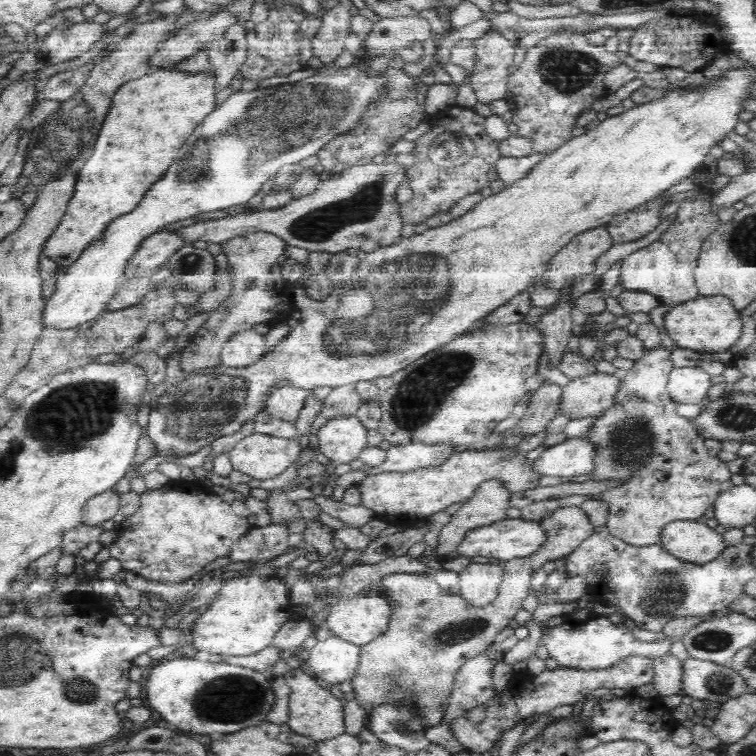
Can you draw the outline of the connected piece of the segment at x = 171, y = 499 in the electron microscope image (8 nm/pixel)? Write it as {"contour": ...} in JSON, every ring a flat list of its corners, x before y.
{"contour":[[160,487,147,489,139,495,140,507,119,524,117,540,109,546,109,551,111,556,121,562,123,570,144,576,148,580,170,584,189,579,206,564,226,556,232,544,252,528,246,517,235,515,230,507,231,504,212,491,195,493]]}

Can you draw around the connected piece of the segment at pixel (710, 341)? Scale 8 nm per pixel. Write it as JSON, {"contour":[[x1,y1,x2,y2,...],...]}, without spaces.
{"contour":[[699,296,678,304,663,316,666,334,676,342,680,350,690,348,702,352,718,352,730,349,742,334,743,319,726,296]]}

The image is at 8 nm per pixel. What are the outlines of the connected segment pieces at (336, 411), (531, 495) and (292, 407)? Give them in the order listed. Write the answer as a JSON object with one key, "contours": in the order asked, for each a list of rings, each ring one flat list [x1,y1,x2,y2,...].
{"contours":[[[355,383,342,385,333,388,328,396,322,400,320,413,328,419,342,414,354,415,361,403]],[[585,481,583,483,562,483,554,486,534,487,526,490,518,491,513,494,511,506,520,508,527,504,538,503,540,501,559,499,563,496,572,496,572,494,594,494,594,492,602,492,609,484,592,483]],[[278,387,269,396,266,412,278,420,294,423,301,415,310,394,312,394,311,391,294,389,294,387]]]}

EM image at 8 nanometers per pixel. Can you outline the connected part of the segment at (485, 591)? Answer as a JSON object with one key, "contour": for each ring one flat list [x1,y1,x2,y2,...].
{"contour":[[499,562,470,563,461,569,458,593,472,604,488,604,498,595,502,572]]}

